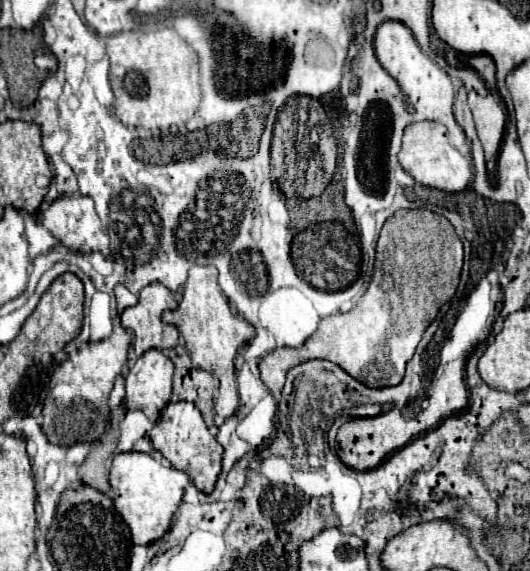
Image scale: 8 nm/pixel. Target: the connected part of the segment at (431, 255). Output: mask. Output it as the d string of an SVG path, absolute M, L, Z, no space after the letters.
M426 208L398 210L384 222L376 248L374 276L356 308L324 318L304 346L276 348L266 354L258 364L262 382L272 396L280 396L290 368L320 358L338 364L352 378L370 388L400 384L406 362L414 356L424 330L436 318L440 306L454 296L460 270L462 242L444 216Z

